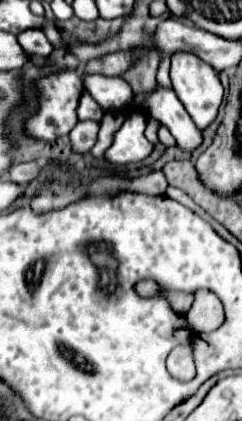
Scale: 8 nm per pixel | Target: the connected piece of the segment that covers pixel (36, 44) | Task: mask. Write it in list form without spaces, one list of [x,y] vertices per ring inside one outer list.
[[[29,29],[29,31],[23,31],[19,37],[21,41],[21,47],[31,53],[31,55],[37,55],[37,57],[49,57],[53,53],[53,45],[49,43],[49,39],[45,37],[43,31],[39,29]]]

